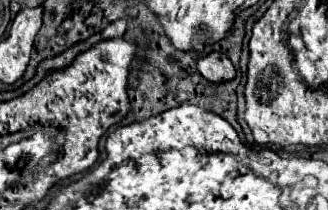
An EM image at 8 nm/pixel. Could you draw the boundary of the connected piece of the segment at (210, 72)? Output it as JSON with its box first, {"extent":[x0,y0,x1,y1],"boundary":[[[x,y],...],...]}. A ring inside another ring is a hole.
{"extent":[196,52,236,82],"boundary":[[[210,52],[206,56],[200,56],[196,62],[196,68],[210,82],[232,80],[236,74],[230,58],[226,54],[220,54],[220,52]]]}

